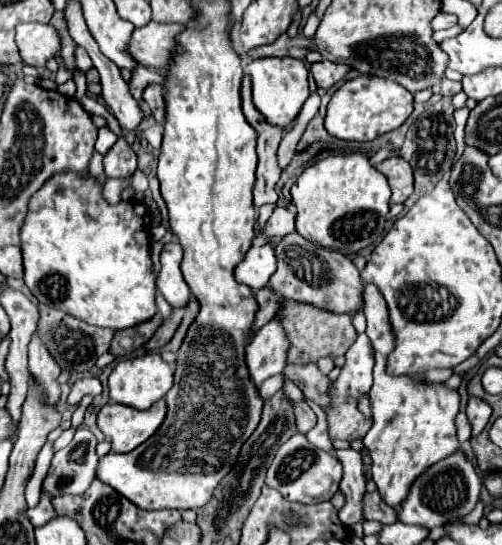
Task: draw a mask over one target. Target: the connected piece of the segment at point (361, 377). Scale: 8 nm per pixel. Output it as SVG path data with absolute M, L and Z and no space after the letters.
M358 335L356 343L350 345L350 349L346 351L346 363L342 367L340 377L332 383L332 389L330 389L332 407L326 413L328 413L328 427L330 427L332 439L354 441L356 437L364 437L366 431L370 429L370 419L364 417L356 405L358 405L358 397L368 393L372 387L372 367L374 367L372 345L370 345L366 335Z

